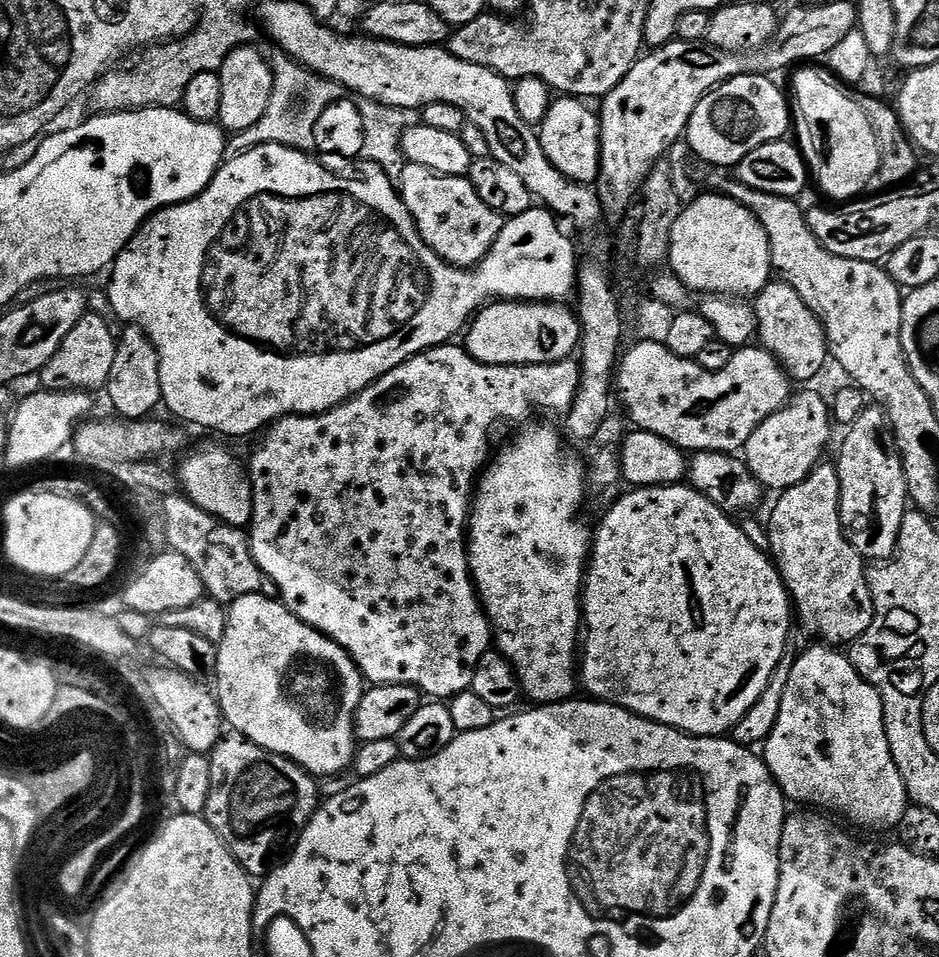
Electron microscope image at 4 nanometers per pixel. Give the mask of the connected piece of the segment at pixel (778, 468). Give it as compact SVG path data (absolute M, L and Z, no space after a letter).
M797 391L782 410L770 414L770 418L750 434L742 449L742 459L765 489L783 490L798 486L798 482L808 477L825 459L824 451L828 448L832 428L834 421L829 401L816 392Z

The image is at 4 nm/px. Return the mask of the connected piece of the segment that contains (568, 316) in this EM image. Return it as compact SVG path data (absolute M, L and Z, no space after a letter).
M501 300L489 303L480 309L467 329L467 352L479 364L553 364L569 359L579 349L581 330L575 311L568 309L564 302L521 302L519 300Z

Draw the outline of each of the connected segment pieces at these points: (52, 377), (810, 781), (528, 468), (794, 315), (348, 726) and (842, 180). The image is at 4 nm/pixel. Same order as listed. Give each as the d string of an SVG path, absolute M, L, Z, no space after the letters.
M85 314L66 334L62 346L58 346L58 354L46 362L46 366L38 373L39 387L49 392L74 392L77 390L96 390L96 387L107 385L108 375L114 367L117 333L100 316Z
M816 642L813 648L806 647L799 653L794 662L793 669L790 670L790 680L786 683L785 693L782 694L781 710L778 711L778 718L774 724L773 732L770 733L768 739L762 744L762 759L767 764L776 783L780 785L781 792L789 801L797 800L800 806L815 806L820 810L828 810L824 808L833 808L836 812L845 812L854 823L860 828L890 828L895 829L903 814L909 808L910 801L908 791L904 785L902 774L898 770L898 766L892 757L890 750L890 742L886 738L886 726L884 725L884 707L882 706L882 698L878 694L878 690L874 690L874 686L867 684L858 674L858 670L852 665L851 659L847 655L844 656L843 651L837 650L835 647L829 646L823 642Z
M540 424L537 428L528 427L532 426L521 427L517 431L521 432L497 456L495 453L494 459L483 469L478 480L478 487L474 492L472 510L468 518L466 543L468 545L468 569L472 571L472 582L476 585L480 603L484 605L484 612L490 621L495 647L511 662L516 673L520 675L521 693L527 699L529 696L533 705L539 706L571 700L578 692L578 641L582 636L582 589L594 532L591 527L587 528L576 517L580 512L580 503L584 498L586 500L585 465L582 463L581 457L579 455L576 457L574 453L564 449L565 441L562 439L561 433L557 429L556 433L550 425Z
M779 278L773 279L765 288L756 293L754 307L756 309L756 331L762 347L780 361L784 371L793 381L814 379L823 370L824 363L829 363L828 339L824 323L816 317L814 310L810 310L810 306L806 306L806 302L802 302L798 290L794 290L794 286L785 284Z
M243 596L234 601L228 608L228 621L226 622L226 634L220 640L216 653L218 654L218 666L214 677L214 691L220 702L220 715L226 721L233 733L245 736L250 742L270 750L274 754L293 760L299 768L312 773L313 777L336 776L339 772L348 772L352 767L352 758L356 754L358 741L356 739L356 711L358 702L366 691L364 675L358 670L358 666L350 658L338 642L324 636L318 630L314 630L306 622L302 622L279 599L270 596Z
M801 67L797 71L801 72L792 80L790 96L794 101L794 136L796 132L795 139L798 141L800 151L804 154L804 159L808 162L811 175L814 177L814 184L817 184L832 199L829 201L851 202L868 192L870 178L874 178L878 170L880 161L878 138L874 138L874 130L866 114L862 114L858 102L851 95L847 96L843 92L845 89L839 83L833 82L827 75L824 77L822 73L815 72L812 68L815 67Z

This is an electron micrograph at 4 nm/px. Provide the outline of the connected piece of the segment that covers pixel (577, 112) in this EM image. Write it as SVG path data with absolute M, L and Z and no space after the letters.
M561 95L553 99L546 118L538 126L538 135L546 158L568 180L592 186L600 179L600 117L597 109L588 104L591 103L575 96Z

